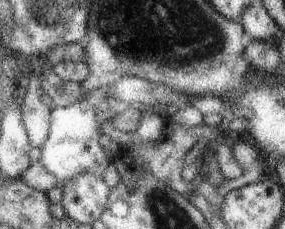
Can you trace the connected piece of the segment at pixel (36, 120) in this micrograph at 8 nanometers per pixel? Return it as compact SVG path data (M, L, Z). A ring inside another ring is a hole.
M29 90L21 104L21 119L27 132L27 143L30 148L39 147L48 136L49 110L40 101L40 92Z

